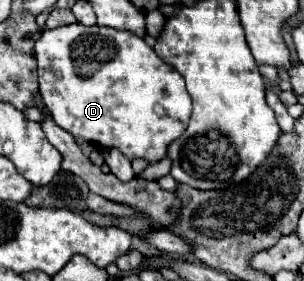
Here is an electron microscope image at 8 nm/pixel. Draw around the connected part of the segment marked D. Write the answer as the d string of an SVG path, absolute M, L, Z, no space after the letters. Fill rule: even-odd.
M74 22L56 30L44 30L34 48L38 60L38 84L46 108L54 122L60 128L66 128L72 136L82 136L102 150L118 148L130 160L142 156L148 162L156 162L166 156L166 146L188 126L192 98L184 86L184 78L164 64L164 60L160 60L140 36L124 30Z

